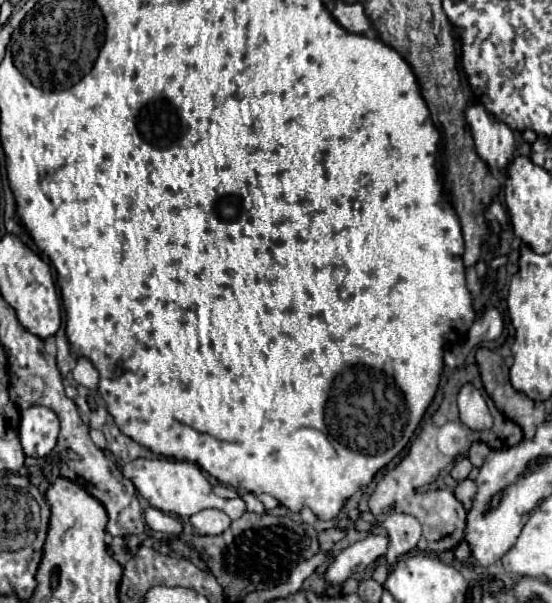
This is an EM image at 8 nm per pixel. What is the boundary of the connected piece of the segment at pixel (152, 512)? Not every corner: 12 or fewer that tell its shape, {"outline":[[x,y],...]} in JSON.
{"outline":[[145,506],[147,526],[159,534],[183,532],[177,518]]}

